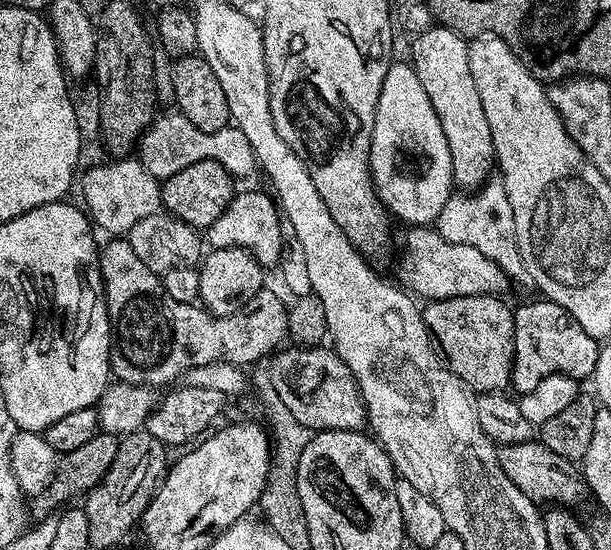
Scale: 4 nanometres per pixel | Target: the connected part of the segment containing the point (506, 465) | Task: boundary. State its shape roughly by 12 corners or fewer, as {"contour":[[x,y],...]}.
{"contour":[[539,441],[506,443],[502,473],[537,505],[589,498],[573,460]]}

